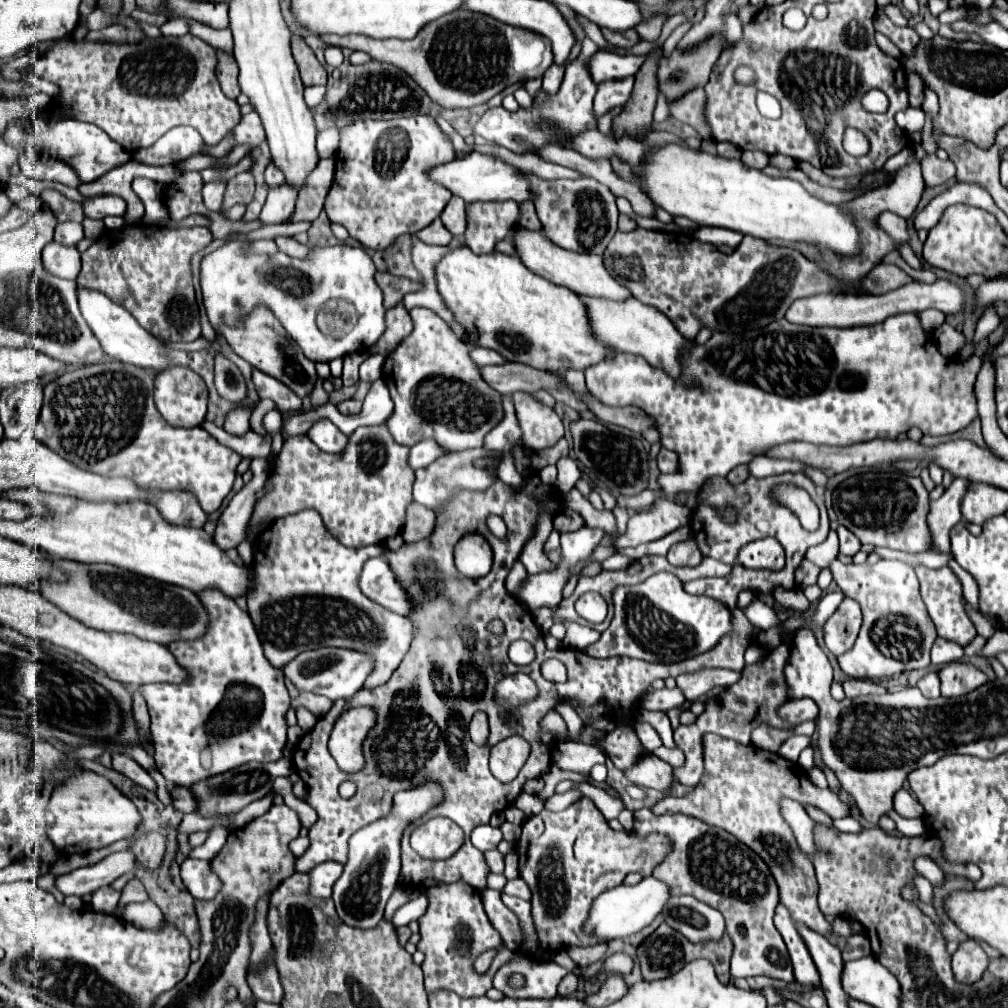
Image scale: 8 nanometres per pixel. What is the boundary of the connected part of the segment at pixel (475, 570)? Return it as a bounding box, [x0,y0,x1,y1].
[454,532,492,578]

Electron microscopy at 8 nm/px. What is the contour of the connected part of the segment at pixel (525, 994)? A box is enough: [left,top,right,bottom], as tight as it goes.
[492,952,568,1000]

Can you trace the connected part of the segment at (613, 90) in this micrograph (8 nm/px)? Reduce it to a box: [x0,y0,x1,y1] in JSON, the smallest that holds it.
[594,76,634,118]

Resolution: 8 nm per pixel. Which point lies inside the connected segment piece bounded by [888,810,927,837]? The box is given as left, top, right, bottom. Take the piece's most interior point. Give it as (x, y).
(908, 827)

